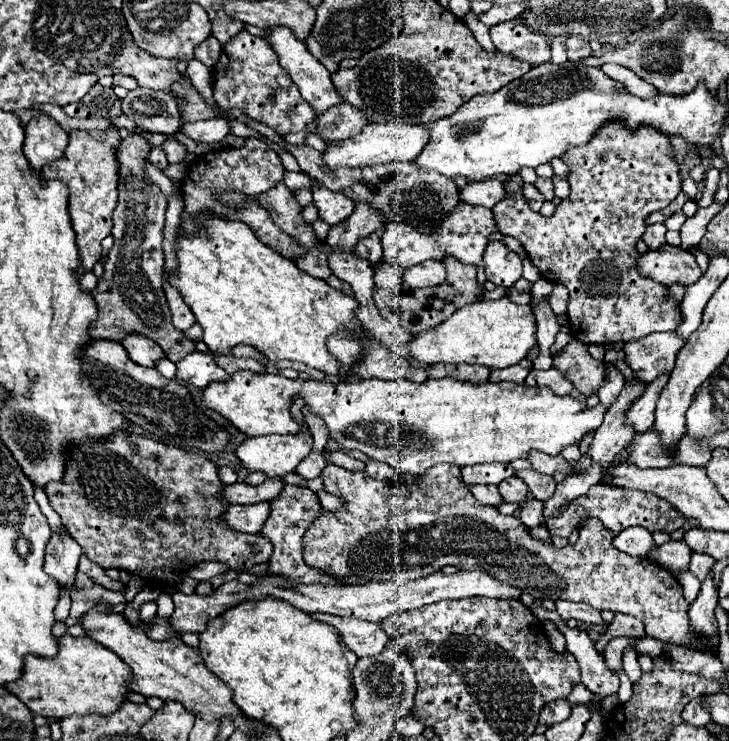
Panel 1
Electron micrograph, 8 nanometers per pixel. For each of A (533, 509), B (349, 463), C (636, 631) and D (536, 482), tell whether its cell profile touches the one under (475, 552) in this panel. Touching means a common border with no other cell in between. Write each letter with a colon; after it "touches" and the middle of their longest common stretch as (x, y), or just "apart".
A: touches (522, 522)
B: touches (345, 468)
C: touches (634, 617)
D: apart

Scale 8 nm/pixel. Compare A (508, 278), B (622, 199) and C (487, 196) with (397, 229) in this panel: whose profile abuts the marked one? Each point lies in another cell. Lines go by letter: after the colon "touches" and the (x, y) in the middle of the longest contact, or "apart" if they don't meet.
A: touches (483, 262)
B: touches (493, 220)
C: touches (475, 205)

